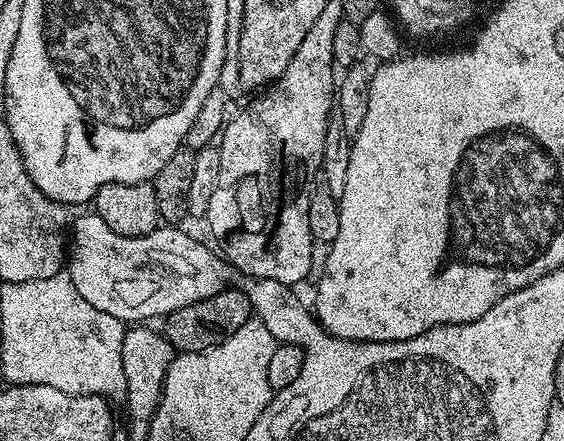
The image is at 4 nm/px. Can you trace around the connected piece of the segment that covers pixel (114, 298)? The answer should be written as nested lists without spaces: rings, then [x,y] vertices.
[[[95,213],[80,215],[70,223],[70,250],[66,255],[66,273],[72,279],[74,289],[80,296],[90,301],[94,309],[102,309],[102,313],[110,313],[118,321],[136,325],[141,321],[152,321],[155,315],[167,317],[178,309],[190,305],[194,301],[202,301],[208,296],[217,295],[220,291],[229,290],[228,283],[234,276],[234,268],[223,255],[211,246],[199,243],[192,235],[187,235],[176,225],[161,225],[155,231],[142,237],[122,237],[102,221]]]

